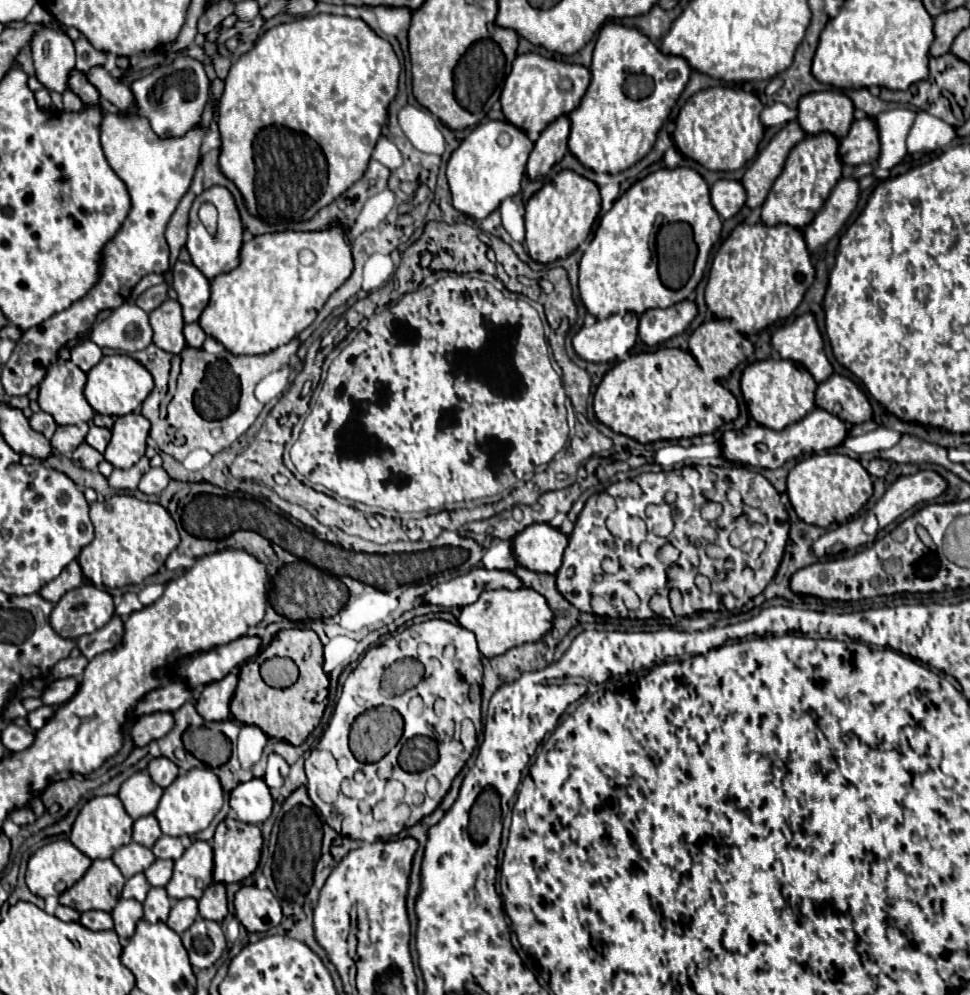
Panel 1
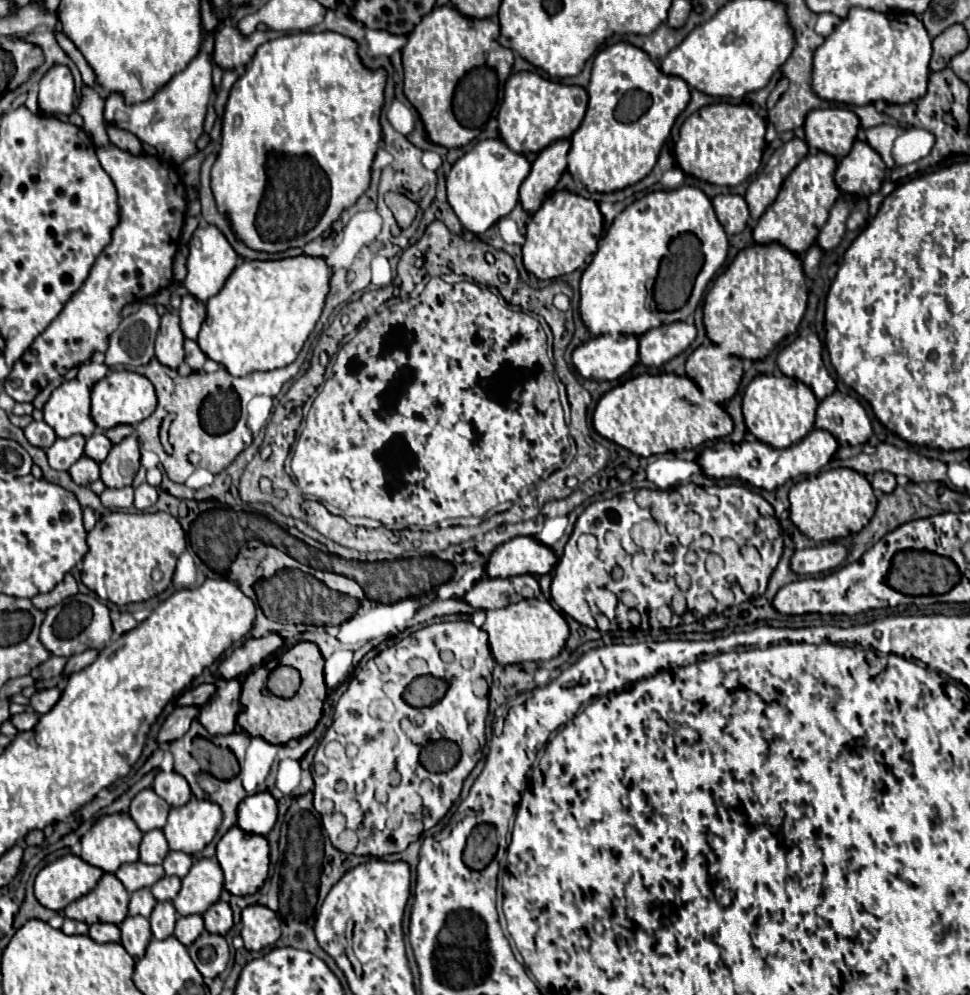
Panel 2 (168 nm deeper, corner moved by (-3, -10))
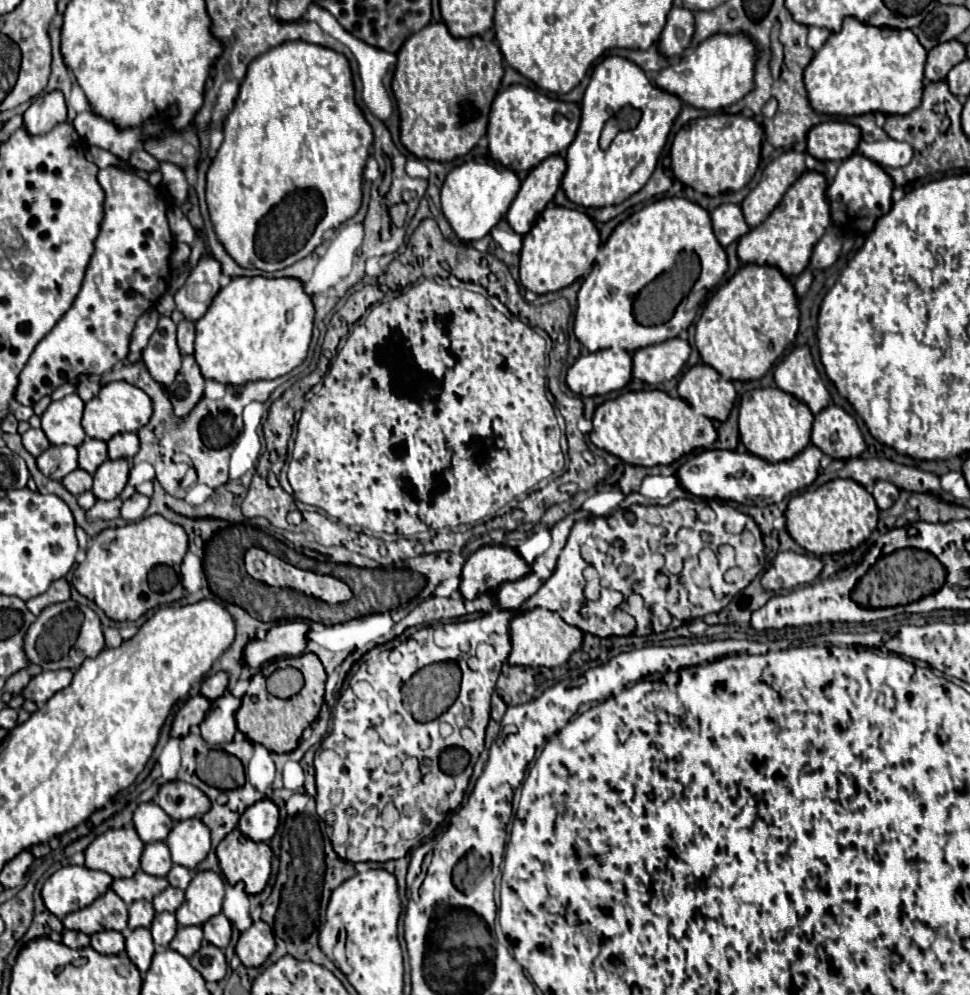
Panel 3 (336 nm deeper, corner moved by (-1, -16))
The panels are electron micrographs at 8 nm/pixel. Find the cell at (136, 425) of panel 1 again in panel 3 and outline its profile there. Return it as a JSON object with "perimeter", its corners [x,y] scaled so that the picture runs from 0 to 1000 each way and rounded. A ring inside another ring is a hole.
{"perimeter":[[[122,460],[122,462],[109,462],[99,474],[97,474],[97,498],[101,503],[118,503],[130,488],[132,484],[132,462]]]}

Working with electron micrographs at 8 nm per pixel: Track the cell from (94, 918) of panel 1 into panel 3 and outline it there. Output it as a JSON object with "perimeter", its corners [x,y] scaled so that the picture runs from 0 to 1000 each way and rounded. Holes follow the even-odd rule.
{"perimeter":[[[107,935],[95,939],[95,953],[103,959],[124,959],[128,957],[128,939],[120,935]]]}

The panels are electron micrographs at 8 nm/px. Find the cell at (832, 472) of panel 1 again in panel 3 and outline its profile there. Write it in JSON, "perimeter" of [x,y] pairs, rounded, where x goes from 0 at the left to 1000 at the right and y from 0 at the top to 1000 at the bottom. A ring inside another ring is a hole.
{"perimeter":[[[862,480],[841,492],[829,492],[814,501],[810,513],[812,537],[835,557],[849,559],[862,555],[874,555],[887,549],[905,527],[905,509],[899,496],[880,482]]]}

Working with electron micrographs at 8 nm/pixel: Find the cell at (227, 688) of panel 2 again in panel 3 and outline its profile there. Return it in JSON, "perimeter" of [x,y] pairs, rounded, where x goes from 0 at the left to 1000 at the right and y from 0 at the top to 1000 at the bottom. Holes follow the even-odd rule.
{"perimeter":[[[233,695],[225,704],[219,706],[216,716],[212,718],[210,726],[206,728],[208,742],[214,748],[231,748],[241,742],[243,736],[243,714],[247,712],[247,704]]]}

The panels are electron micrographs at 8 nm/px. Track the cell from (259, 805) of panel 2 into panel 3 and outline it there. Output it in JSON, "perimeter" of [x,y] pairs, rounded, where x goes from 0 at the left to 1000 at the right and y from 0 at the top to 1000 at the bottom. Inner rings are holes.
{"perimeter":[[[276,802],[260,808],[247,820],[245,832],[252,840],[258,840],[258,844],[276,846],[287,832],[287,812],[285,812],[285,808]]]}

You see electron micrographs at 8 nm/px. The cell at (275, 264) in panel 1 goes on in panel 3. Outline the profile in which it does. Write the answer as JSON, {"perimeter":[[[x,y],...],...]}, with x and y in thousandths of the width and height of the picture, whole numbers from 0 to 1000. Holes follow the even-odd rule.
{"perimeter":[[[247,277],[221,297],[214,314],[202,324],[200,360],[210,380],[229,386],[247,388],[258,382],[282,382],[315,360],[322,326],[322,297],[307,279]]]}

